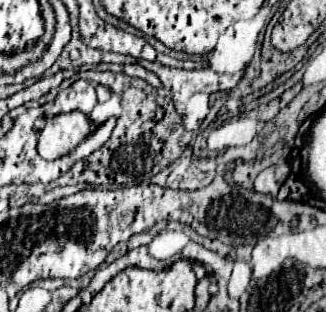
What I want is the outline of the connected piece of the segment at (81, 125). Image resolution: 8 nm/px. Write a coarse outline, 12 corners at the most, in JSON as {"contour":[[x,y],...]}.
{"contour":[[83,112],[53,116],[39,132],[39,156],[69,154],[89,134]]}

